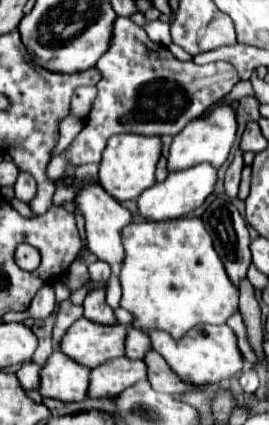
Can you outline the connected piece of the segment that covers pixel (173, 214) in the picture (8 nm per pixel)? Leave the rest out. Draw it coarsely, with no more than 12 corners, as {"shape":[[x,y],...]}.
{"shape":[[213,165],[169,173],[137,203],[151,221],[179,219],[217,183]]}

